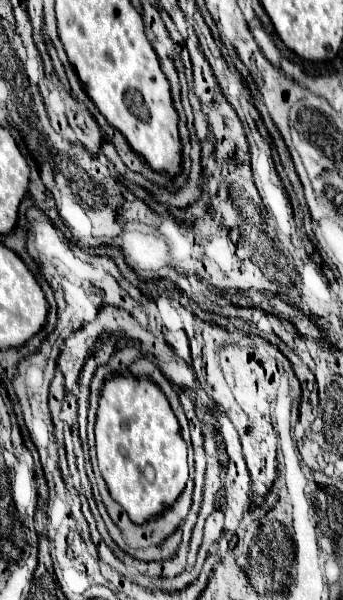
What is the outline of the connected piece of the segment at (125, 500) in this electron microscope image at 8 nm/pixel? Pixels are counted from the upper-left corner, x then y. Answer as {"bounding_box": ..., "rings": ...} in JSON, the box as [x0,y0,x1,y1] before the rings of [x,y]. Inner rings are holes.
{"bounding_box":[95,374,189,522],"rings":[[[131,374],[107,376],[99,398],[95,440],[99,470],[107,488],[133,522],[147,522],[159,516],[183,492],[189,478],[187,446],[167,396],[149,378]],[[147,466],[153,466],[153,476],[149,476]]]}

